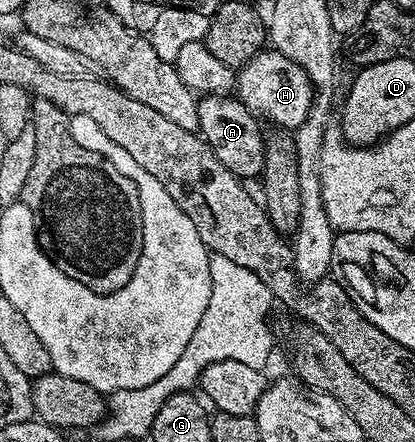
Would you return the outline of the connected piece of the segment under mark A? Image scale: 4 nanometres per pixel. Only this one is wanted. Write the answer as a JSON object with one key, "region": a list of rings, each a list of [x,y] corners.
{"region":[[[203,95],[199,103],[199,133],[221,159],[227,170],[240,179],[258,178],[263,172],[265,133],[259,130],[260,118],[249,112],[235,95]]]}

